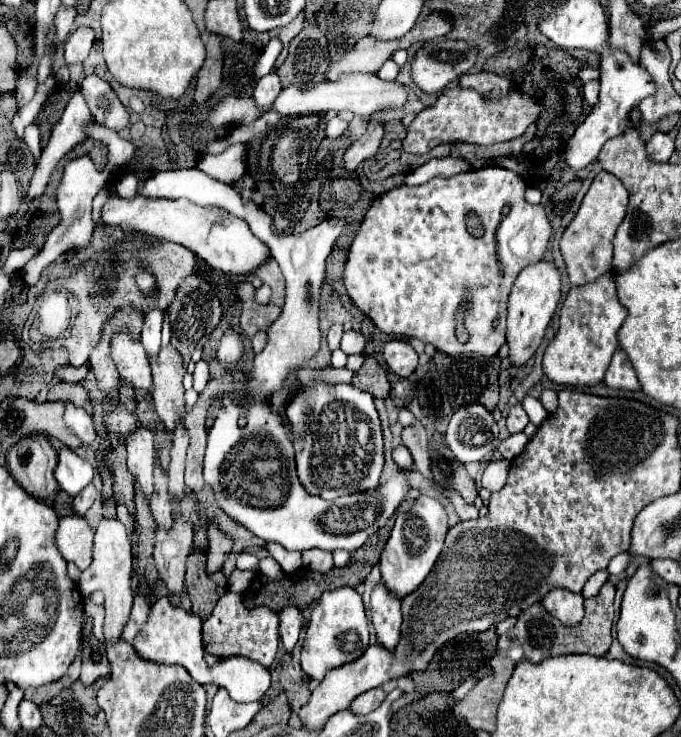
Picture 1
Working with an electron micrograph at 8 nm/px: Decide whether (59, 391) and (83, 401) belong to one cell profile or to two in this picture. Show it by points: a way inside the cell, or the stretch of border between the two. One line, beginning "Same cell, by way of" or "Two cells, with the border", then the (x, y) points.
Same cell, by way of (71, 392)

